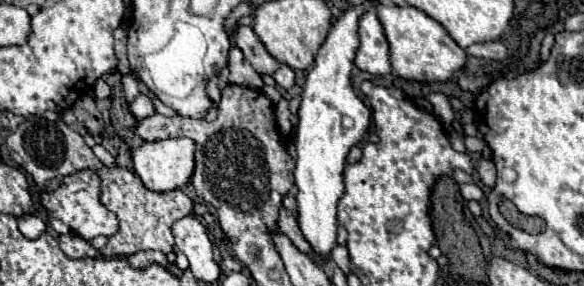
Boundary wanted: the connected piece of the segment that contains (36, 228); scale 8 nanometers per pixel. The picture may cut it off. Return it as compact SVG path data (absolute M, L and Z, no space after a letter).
M21 215L19 217L19 231L27 237L27 239L37 239L43 231L45 231L45 221L37 215Z

